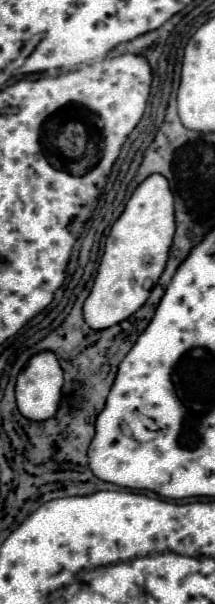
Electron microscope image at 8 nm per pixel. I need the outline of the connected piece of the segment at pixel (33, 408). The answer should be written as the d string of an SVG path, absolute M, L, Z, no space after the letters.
M52 351L34 355L16 381L16 403L30 421L46 421L58 411L62 369Z

